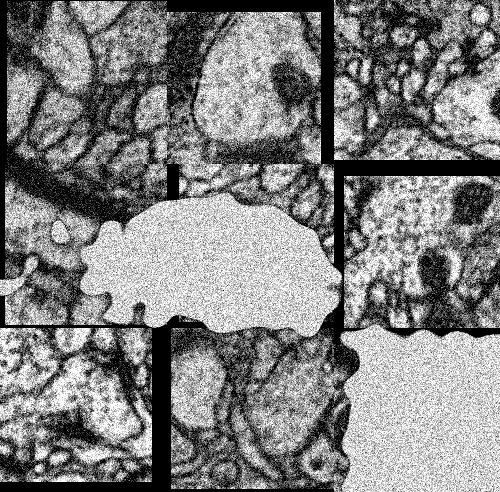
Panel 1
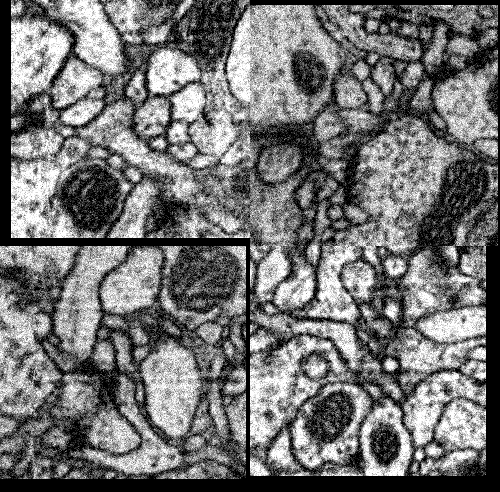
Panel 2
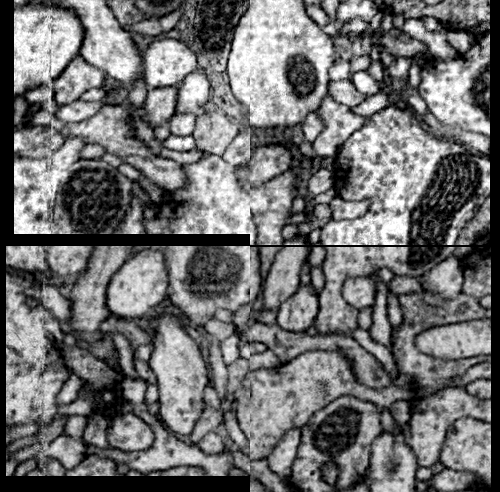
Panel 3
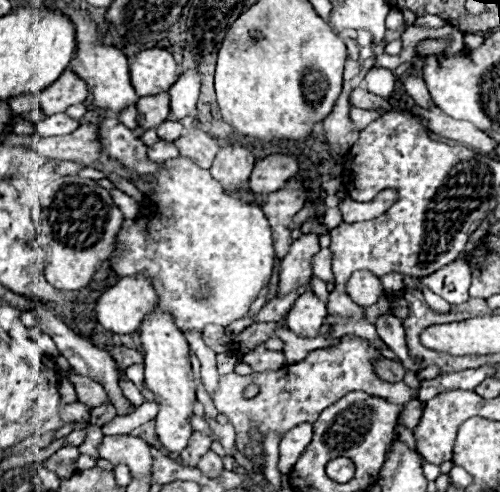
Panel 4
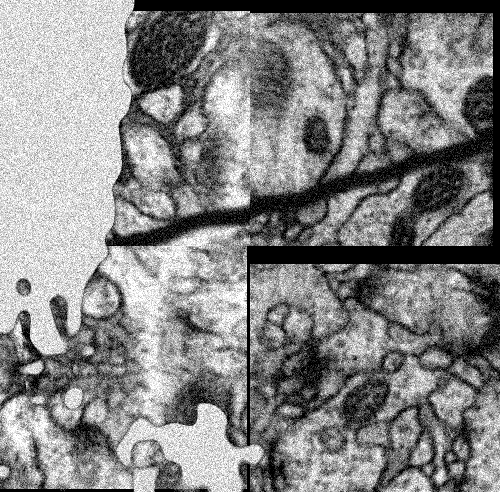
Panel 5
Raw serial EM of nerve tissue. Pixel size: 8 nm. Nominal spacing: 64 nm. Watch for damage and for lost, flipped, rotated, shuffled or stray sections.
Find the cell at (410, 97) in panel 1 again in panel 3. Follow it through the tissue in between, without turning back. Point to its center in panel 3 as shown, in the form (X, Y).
(399, 69)

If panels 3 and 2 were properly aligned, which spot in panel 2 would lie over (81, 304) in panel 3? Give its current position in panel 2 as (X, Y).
(72, 306)

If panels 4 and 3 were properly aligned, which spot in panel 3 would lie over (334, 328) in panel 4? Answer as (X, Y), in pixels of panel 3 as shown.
(324, 329)

